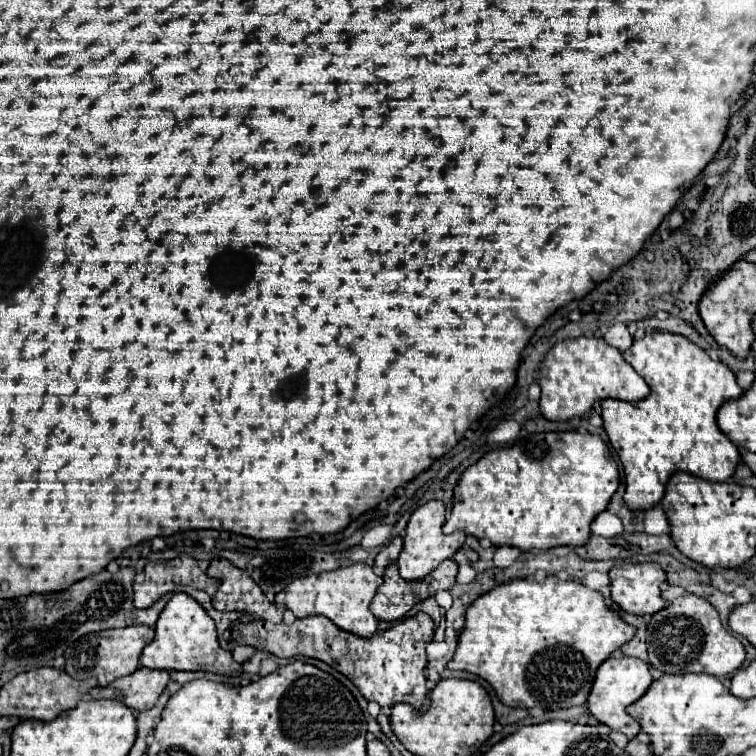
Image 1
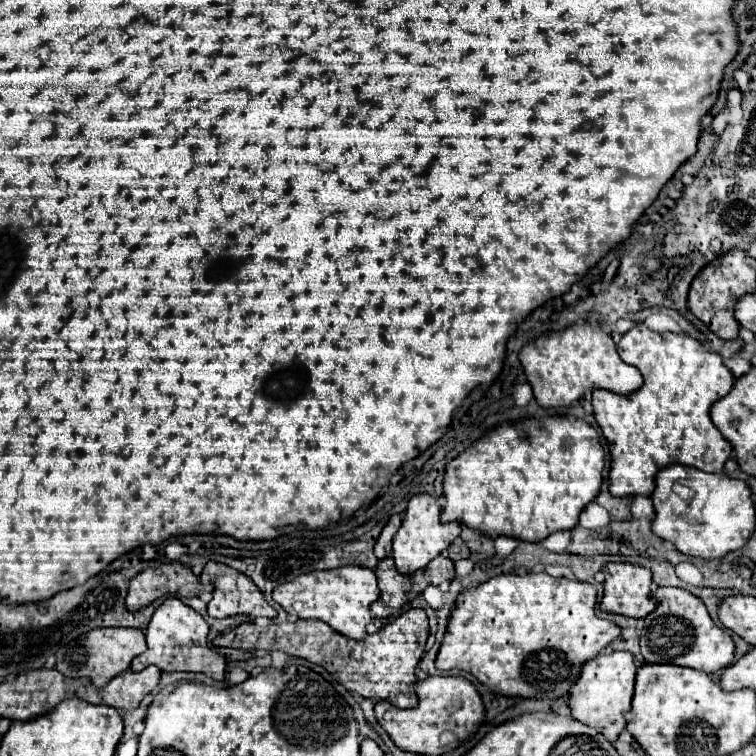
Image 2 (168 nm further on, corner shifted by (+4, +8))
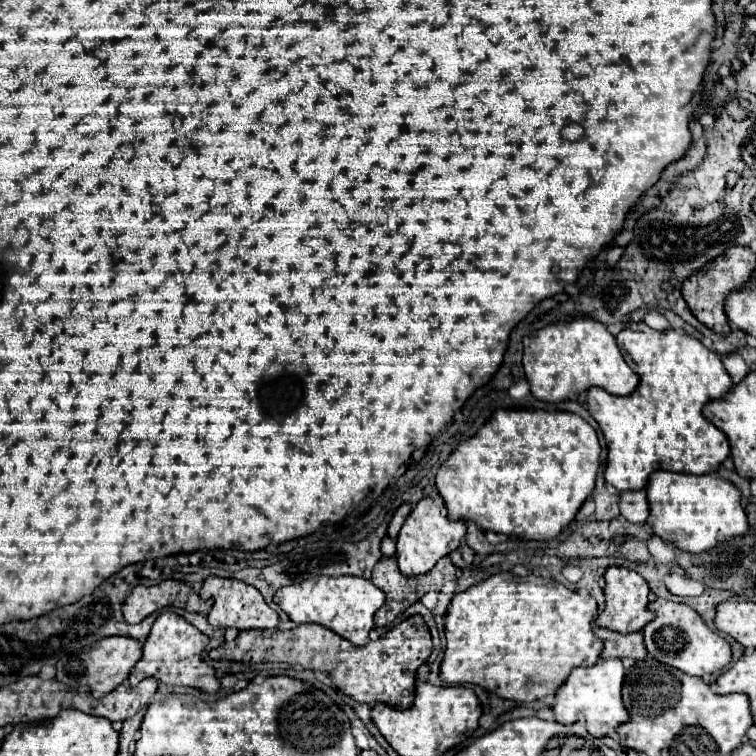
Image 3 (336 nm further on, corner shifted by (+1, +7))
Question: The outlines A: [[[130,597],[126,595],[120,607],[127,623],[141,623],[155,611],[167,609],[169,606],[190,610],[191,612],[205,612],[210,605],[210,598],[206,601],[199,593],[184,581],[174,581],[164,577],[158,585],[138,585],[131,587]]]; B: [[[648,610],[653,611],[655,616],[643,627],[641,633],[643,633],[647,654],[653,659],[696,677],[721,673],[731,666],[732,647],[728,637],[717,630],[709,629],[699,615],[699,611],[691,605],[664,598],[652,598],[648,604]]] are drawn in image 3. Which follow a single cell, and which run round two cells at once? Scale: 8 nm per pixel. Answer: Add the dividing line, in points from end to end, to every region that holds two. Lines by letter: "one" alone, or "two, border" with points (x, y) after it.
A: one
B: one

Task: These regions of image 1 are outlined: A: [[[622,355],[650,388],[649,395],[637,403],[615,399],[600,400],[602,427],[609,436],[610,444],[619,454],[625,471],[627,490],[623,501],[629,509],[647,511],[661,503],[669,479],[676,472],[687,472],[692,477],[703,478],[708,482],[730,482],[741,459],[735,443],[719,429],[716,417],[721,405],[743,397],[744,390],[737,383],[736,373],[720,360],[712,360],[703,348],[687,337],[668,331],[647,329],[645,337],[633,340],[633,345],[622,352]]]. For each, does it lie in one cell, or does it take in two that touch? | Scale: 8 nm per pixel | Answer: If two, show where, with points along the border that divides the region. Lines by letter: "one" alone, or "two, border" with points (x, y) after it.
A: one

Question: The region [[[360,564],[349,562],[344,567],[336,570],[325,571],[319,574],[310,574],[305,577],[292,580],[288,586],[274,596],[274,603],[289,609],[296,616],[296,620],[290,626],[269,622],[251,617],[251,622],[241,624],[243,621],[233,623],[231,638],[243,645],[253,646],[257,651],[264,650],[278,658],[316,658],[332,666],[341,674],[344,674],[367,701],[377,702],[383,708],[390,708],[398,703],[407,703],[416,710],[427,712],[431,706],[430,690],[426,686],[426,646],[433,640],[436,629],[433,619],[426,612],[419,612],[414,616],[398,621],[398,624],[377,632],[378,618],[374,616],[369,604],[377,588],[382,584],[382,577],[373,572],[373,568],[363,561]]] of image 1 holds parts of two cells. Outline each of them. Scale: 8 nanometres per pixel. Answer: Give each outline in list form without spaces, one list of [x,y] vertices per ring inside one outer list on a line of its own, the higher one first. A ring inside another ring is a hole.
[[[363,561],[359,563],[349,562],[346,566],[336,568],[336,570],[310,574],[292,580],[288,586],[274,596],[274,603],[289,609],[296,618],[321,615],[329,618],[342,630],[362,636],[362,638],[371,638],[378,630],[378,618],[372,614],[369,604],[377,588],[382,584],[382,577],[375,574],[373,568]]]
[[[426,612],[398,621],[385,631],[376,632],[371,638],[362,638],[336,626],[321,615],[297,618],[290,626],[269,622],[255,617],[251,622],[233,623],[231,638],[243,645],[264,650],[278,658],[316,658],[344,674],[367,701],[377,702],[383,708],[407,703],[416,710],[427,712],[431,706],[430,690],[426,686],[426,646],[433,640],[436,629],[433,619]]]

